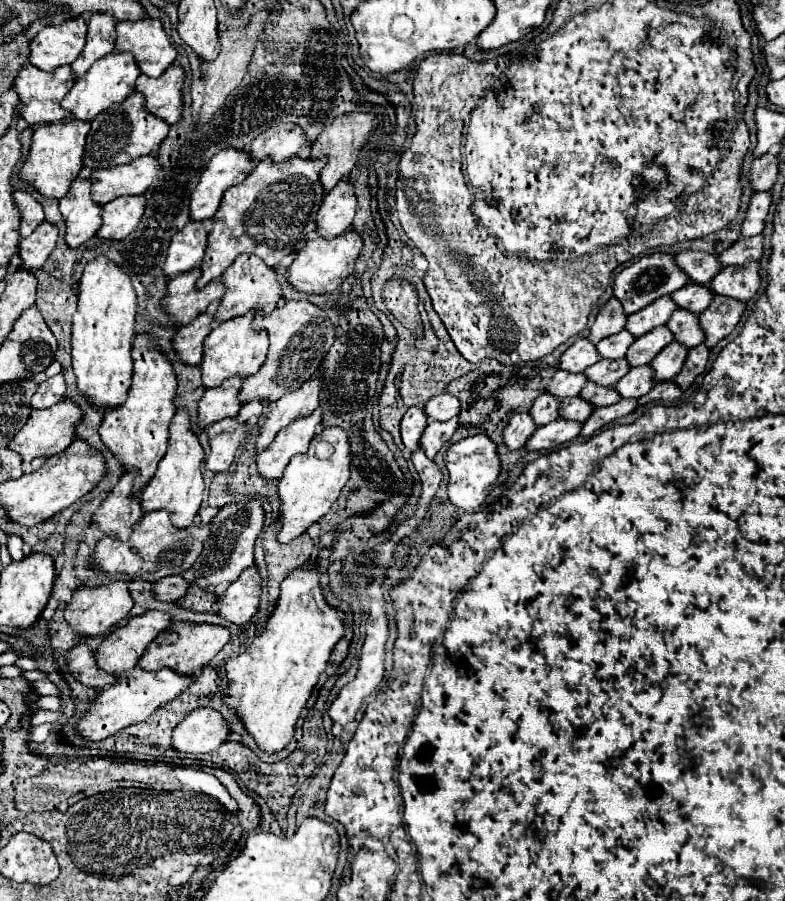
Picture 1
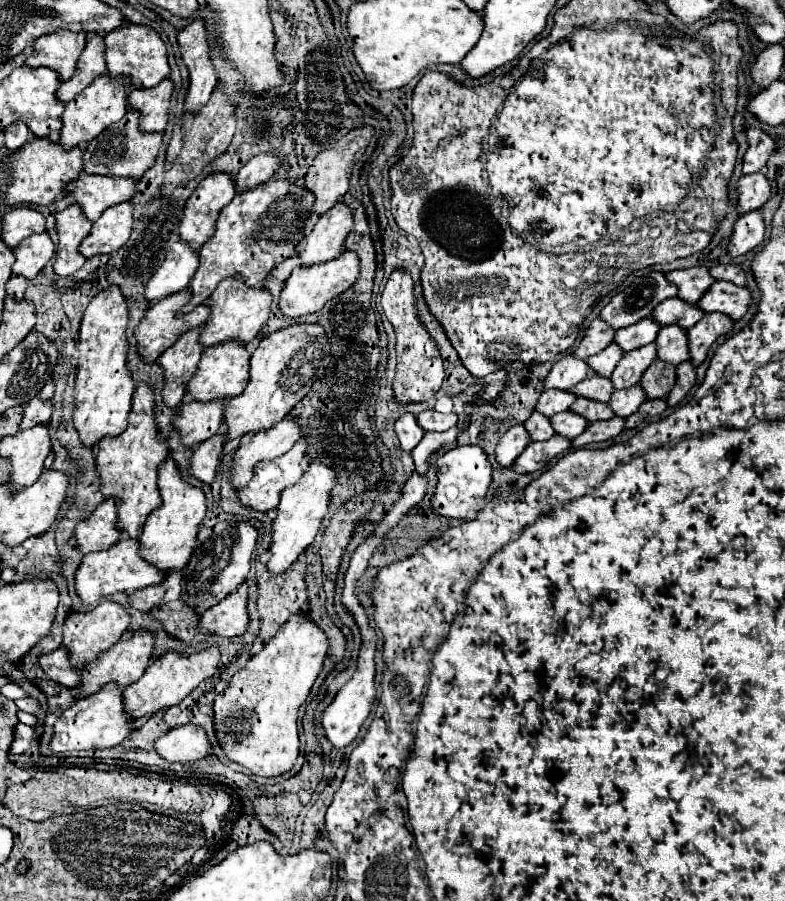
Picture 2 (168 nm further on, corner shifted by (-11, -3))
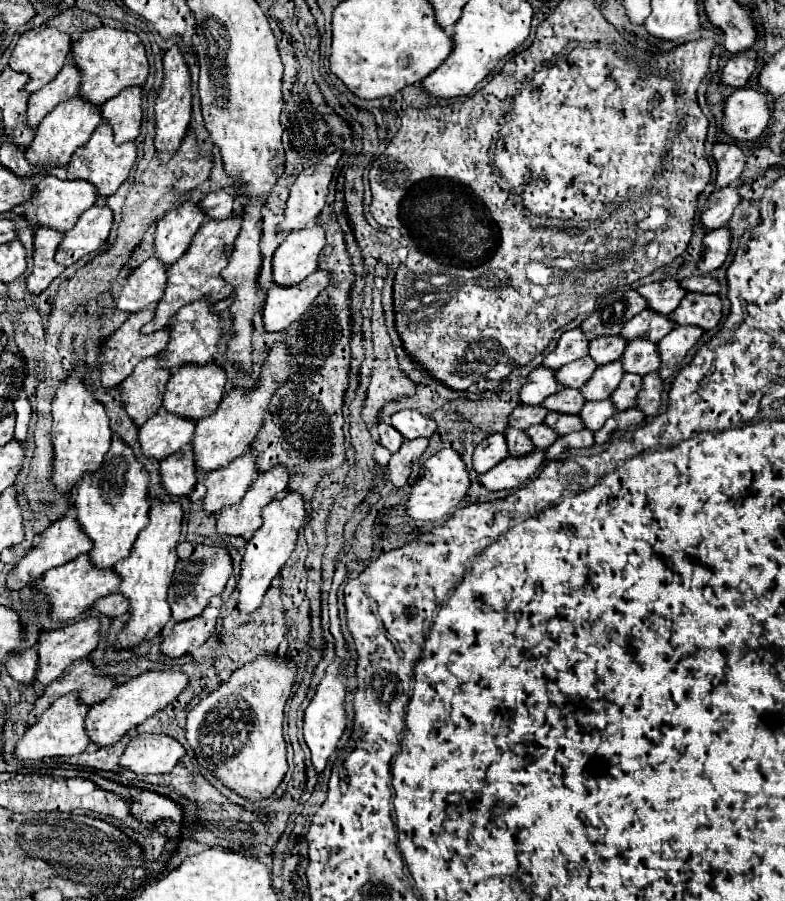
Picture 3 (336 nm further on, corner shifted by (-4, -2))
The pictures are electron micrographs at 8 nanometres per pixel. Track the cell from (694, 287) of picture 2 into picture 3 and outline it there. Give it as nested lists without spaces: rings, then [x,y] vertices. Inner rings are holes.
[[[663,280],[663,282],[639,286],[637,292],[641,292],[641,296],[645,296],[649,310],[663,314],[663,316],[669,316],[677,308],[677,304],[683,300],[683,296],[687,294],[679,288],[679,284],[675,280]]]

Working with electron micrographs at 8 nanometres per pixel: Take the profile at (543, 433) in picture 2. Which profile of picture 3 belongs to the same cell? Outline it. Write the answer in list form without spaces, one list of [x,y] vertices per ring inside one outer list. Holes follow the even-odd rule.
[[[509,428],[509,430],[505,430],[505,438],[507,438],[509,456],[527,456],[527,454],[531,454],[535,450],[535,446],[531,444],[531,440],[525,438],[523,430]]]

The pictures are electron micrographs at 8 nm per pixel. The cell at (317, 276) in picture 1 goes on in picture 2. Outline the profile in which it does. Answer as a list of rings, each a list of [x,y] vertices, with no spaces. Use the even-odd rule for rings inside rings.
[[[344,251],[340,257],[326,261],[324,265],[312,265],[304,269],[302,265],[294,267],[292,275],[286,279],[282,295],[280,295],[280,309],[288,317],[302,317],[308,313],[320,311],[328,301],[350,289],[350,285],[356,283],[360,275],[360,259],[352,251]]]

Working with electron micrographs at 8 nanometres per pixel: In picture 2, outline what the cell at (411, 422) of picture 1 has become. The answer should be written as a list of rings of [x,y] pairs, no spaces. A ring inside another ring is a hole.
[[[404,413],[396,421],[396,435],[400,439],[400,447],[408,453],[420,443],[420,437],[424,437],[424,433],[426,431],[420,429],[420,425],[416,425],[416,417],[412,413]]]

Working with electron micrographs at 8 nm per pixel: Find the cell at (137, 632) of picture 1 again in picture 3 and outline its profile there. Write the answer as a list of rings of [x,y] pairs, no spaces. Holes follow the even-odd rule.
[[[77,660],[73,662],[55,682],[51,682],[43,694],[37,698],[37,704],[33,706],[33,712],[27,718],[27,726],[33,726],[33,722],[37,722],[41,718],[41,714],[49,708],[49,704],[53,704],[53,700],[69,694],[69,692],[77,692],[77,700],[93,706],[101,700],[105,700],[105,696],[111,694],[113,690],[113,678],[111,676],[97,676],[95,668],[91,666],[89,660]]]

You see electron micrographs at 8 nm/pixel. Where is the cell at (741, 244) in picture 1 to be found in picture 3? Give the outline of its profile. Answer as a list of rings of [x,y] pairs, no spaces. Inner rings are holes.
[[[693,276],[679,280],[679,286],[685,292],[697,292],[697,294],[717,294],[719,292],[719,282],[713,276]]]

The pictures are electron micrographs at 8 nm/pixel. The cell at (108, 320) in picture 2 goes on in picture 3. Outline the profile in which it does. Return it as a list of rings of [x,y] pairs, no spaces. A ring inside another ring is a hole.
[[[79,364],[75,372],[61,382],[51,404],[51,442],[53,442],[53,472],[51,480],[59,494],[71,494],[73,486],[83,478],[83,474],[93,474],[101,466],[103,456],[111,444],[109,418],[103,404],[99,404],[91,392],[83,386],[81,378],[85,376],[85,364]]]

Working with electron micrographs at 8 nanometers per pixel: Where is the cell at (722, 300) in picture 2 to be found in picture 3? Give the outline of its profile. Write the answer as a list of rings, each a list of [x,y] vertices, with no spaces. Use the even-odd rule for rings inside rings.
[[[687,294],[669,318],[677,326],[699,326],[701,330],[711,330],[721,320],[721,300],[719,296]]]

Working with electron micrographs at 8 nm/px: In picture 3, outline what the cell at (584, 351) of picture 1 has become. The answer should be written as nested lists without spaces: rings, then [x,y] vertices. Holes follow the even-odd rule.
[[[543,366],[535,368],[527,376],[527,382],[519,390],[519,404],[523,404],[523,406],[537,406],[547,396],[551,396],[557,390],[561,390],[561,386],[557,384],[553,374],[555,374],[555,370],[549,370],[549,368],[543,368]]]

